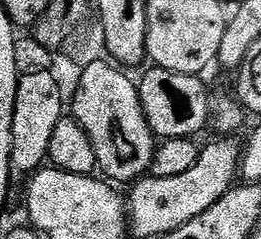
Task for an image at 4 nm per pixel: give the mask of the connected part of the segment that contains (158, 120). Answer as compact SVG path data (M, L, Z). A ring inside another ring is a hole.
M151 66L149 70L143 79L137 80L137 85L144 117L159 140L198 137L205 127L211 126L212 98L199 76L172 73L156 66Z

